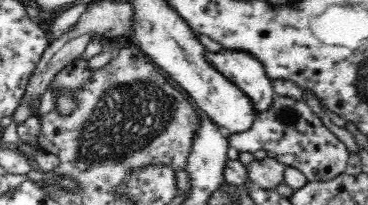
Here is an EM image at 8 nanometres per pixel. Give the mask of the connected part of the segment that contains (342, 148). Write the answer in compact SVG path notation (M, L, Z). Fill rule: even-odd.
M277 96L273 108L259 113L247 131L227 136L230 147L240 153L255 154L265 150L269 158L301 171L311 182L335 179L344 173L350 156L346 145L323 124L321 118L311 112L305 102L284 96Z

